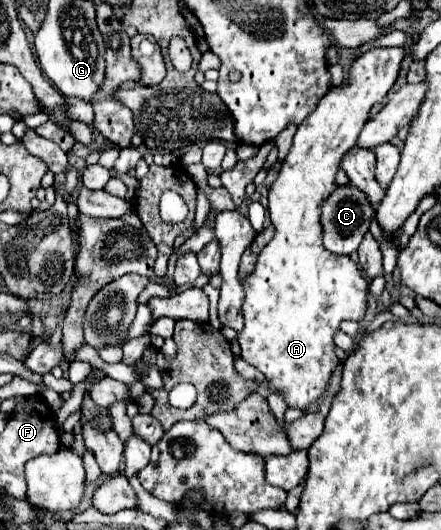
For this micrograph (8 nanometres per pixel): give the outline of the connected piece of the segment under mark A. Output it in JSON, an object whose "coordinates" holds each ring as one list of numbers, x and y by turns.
{"coordinates":[[381,48,361,54,351,66,351,78,347,84,333,88,303,120,293,138,293,146,281,164,279,176,269,190,269,214,275,234,271,242,261,250,255,272,243,282,245,288,245,326,237,336,241,346,241,358,253,364,265,374,279,394,287,398,289,406,307,410,325,390,339,358,335,356,333,334,343,320,361,320,367,308,367,282,359,266,349,256,337,256,323,248,323,224,321,204,335,190,335,174,339,172,341,158,355,146,355,140,369,118,369,110,375,102,383,102,387,92,397,80,399,64,405,56,403,48]]}

